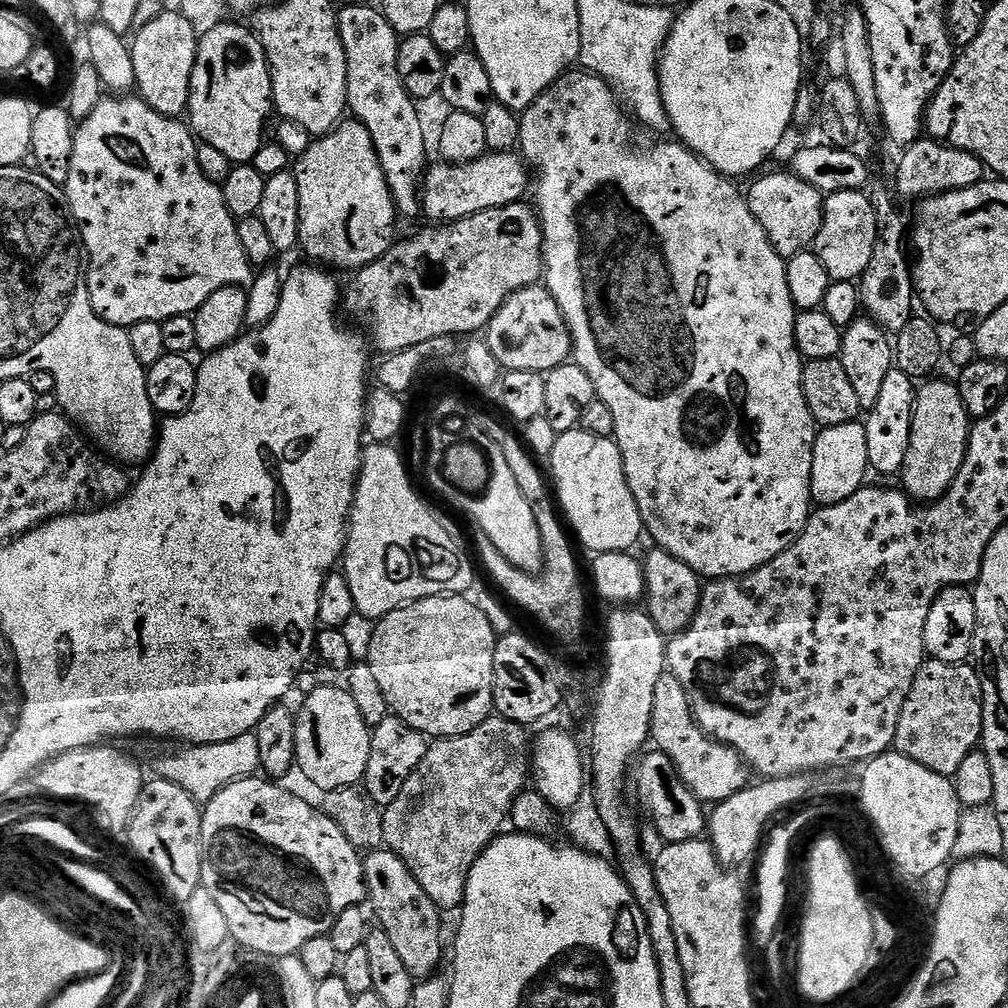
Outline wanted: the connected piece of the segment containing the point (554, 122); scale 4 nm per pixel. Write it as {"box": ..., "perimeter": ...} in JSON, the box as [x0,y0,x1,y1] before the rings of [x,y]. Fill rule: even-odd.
{"box":[518,70,818,579],"perimeter":[[[569,70],[564,72],[559,80],[553,82],[533,104],[525,109],[520,116],[520,142],[518,145],[519,155],[534,176],[534,196],[536,201],[534,207],[537,216],[540,217],[542,225],[542,280],[548,292],[558,302],[562,314],[568,323],[568,329],[572,335],[572,355],[574,363],[586,374],[590,374],[590,382],[594,382],[596,399],[606,402],[610,406],[610,411],[614,413],[614,437],[616,445],[620,448],[620,453],[624,459],[624,473],[628,479],[630,490],[634,494],[635,504],[639,508],[640,516],[643,519],[645,531],[650,534],[652,541],[657,547],[666,549],[679,561],[690,566],[703,579],[724,579],[726,577],[745,576],[758,570],[766,562],[778,558],[788,549],[797,538],[802,534],[802,530],[808,525],[808,517],[814,511],[814,501],[810,490],[810,474],[812,473],[812,463],[814,462],[814,442],[818,435],[818,425],[814,417],[811,416],[810,408],[807,406],[806,394],[803,393],[803,370],[805,361],[800,355],[796,339],[794,338],[794,326],[798,309],[796,303],[790,298],[790,286],[786,282],[786,270],[788,269],[785,257],[774,250],[766,230],[762,230],[762,222],[754,218],[750,210],[745,193],[735,188],[733,181],[729,177],[723,176],[720,172],[715,172],[706,161],[701,160],[690,151],[685,144],[677,142],[675,139],[668,140],[665,144],[632,144],[632,124],[633,121],[626,115],[621,101],[612,85],[607,84],[601,76],[596,76],[593,72],[583,70]]]}

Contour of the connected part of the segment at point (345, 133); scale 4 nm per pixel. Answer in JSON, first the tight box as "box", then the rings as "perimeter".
{"box":[294,118,398,270],"perimeter":[[[344,118],[332,131],[313,139],[309,148],[295,161],[294,175],[298,182],[300,207],[299,247],[304,248],[305,254],[312,259],[309,261],[332,270],[359,270],[392,249],[398,236],[395,228],[396,220],[398,221],[396,203],[386,182],[386,174],[382,174],[382,162],[378,162],[374,138],[370,138],[370,130],[366,130],[366,126],[362,126],[359,120]]]}

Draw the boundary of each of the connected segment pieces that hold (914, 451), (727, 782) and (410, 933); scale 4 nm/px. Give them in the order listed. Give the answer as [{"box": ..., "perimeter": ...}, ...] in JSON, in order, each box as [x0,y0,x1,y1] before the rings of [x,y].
[{"box":[902,379,970,502],"perimeter":[[[929,379],[919,385],[916,409],[910,430],[910,446],[902,469],[903,491],[916,502],[935,502],[947,492],[962,470],[968,453],[970,417],[962,402],[962,394],[955,383]]]},{"box":[650,674,750,806],"perimeter":[[[665,674],[658,682],[658,690],[654,690],[650,740],[659,752],[666,754],[666,758],[674,762],[682,782],[686,782],[690,791],[705,805],[715,806],[726,798],[734,798],[734,794],[741,792],[750,783],[750,769],[744,757],[729,744],[713,740],[696,725],[690,698],[682,688],[682,682],[678,682],[678,678],[670,674]]]},{"box":[363,850,444,982],"perimeter":[[[372,850],[367,853],[363,857],[364,862],[364,881],[368,884],[368,895],[367,899],[372,900],[372,908],[371,911],[374,913],[376,911],[376,916],[378,919],[379,927],[384,929],[384,933],[388,935],[390,938],[390,943],[393,944],[394,950],[402,957],[402,963],[406,965],[406,970],[410,970],[410,974],[412,975],[412,979],[419,982],[421,980],[431,980],[433,977],[437,975],[436,972],[440,968],[440,959],[444,956],[444,936],[440,933],[440,916],[442,916],[441,909],[436,907],[435,902],[430,898],[430,894],[426,894],[426,890],[422,890],[422,886],[418,886],[418,878],[414,878],[414,874],[410,874],[410,870],[406,866],[406,862],[402,862],[402,858],[398,854],[394,854],[393,852],[387,850]]]}]

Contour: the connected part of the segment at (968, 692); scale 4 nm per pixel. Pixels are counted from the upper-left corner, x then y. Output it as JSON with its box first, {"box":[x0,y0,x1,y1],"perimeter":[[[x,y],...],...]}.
{"box":[895,659,984,778],"perimeter":[[[925,659],[898,718],[895,751],[935,774],[952,778],[966,754],[981,747],[983,734],[984,695],[979,671],[968,662],[951,664]]]}

